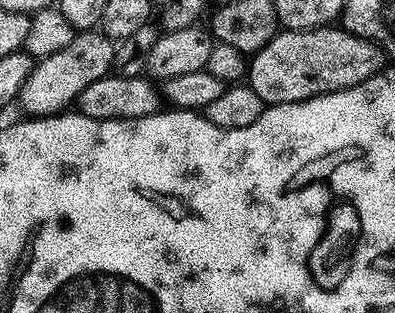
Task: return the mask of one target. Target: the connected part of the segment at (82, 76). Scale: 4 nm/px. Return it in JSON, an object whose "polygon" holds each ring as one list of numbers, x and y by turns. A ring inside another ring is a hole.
{"polygon":[[101,32,75,33,68,48,61,50,56,56,35,61,32,76,17,96,17,105,22,105,23,115,32,118,49,118,63,113,69,107,66,106,69,102,70,105,77,103,80,92,84,92,88,84,96,84,96,80,111,73,116,59,117,49,113,39]]}

